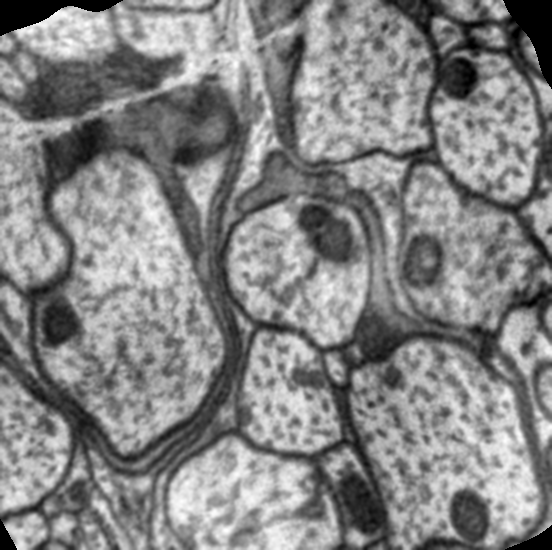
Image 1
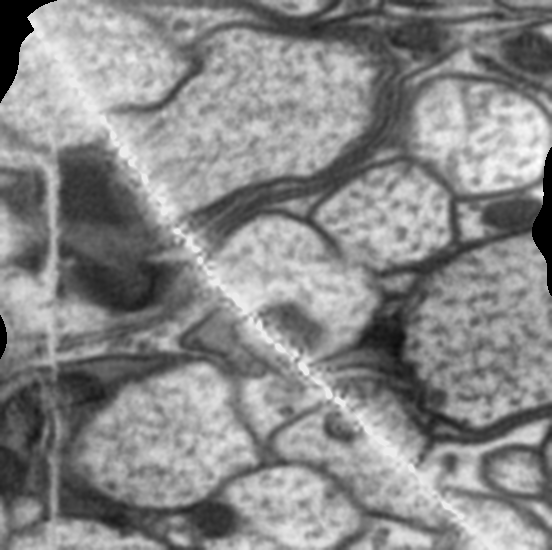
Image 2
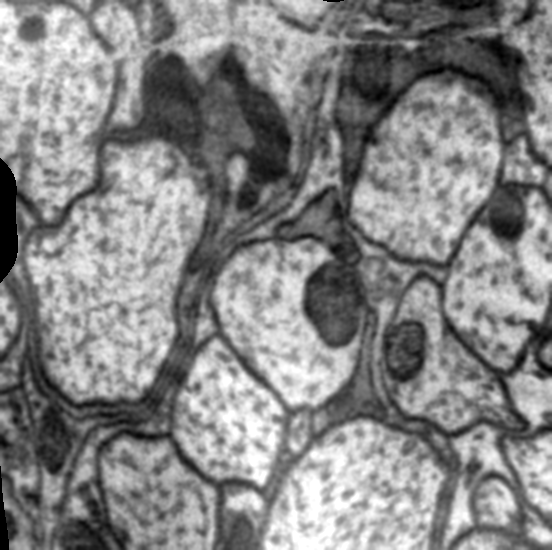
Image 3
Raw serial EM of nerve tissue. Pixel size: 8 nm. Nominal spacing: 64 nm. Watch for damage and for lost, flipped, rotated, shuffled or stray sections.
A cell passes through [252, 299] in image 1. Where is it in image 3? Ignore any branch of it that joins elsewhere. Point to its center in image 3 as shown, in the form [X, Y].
[297, 309]

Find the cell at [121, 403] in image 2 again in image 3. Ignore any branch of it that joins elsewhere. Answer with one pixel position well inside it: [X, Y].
[431, 168]

